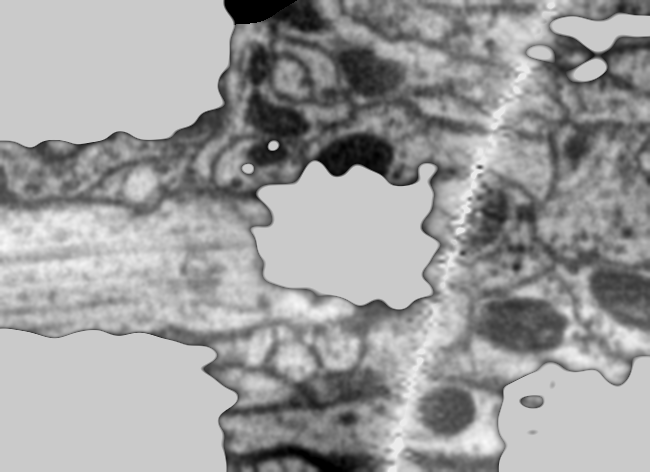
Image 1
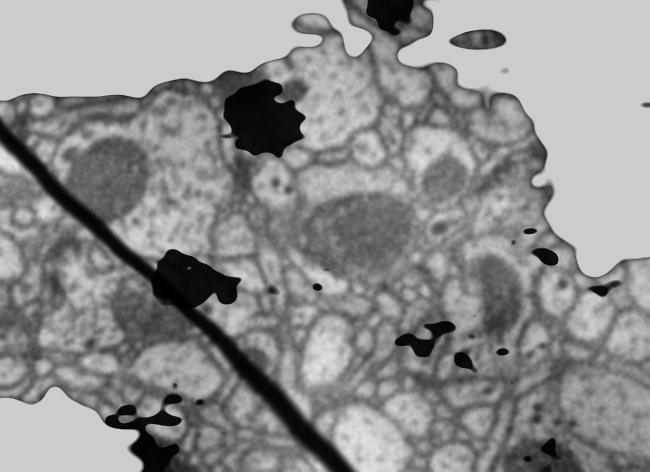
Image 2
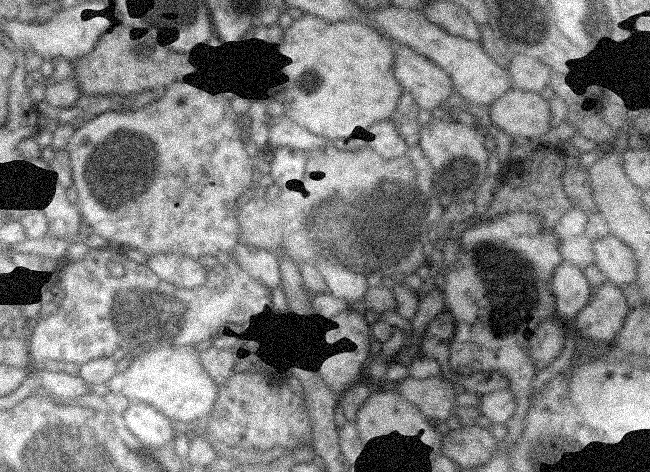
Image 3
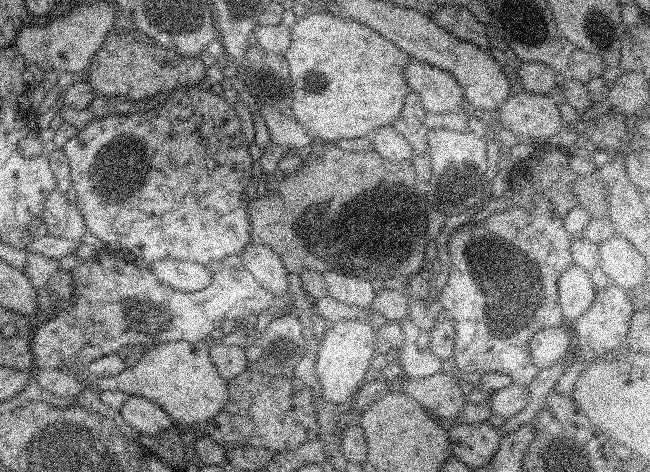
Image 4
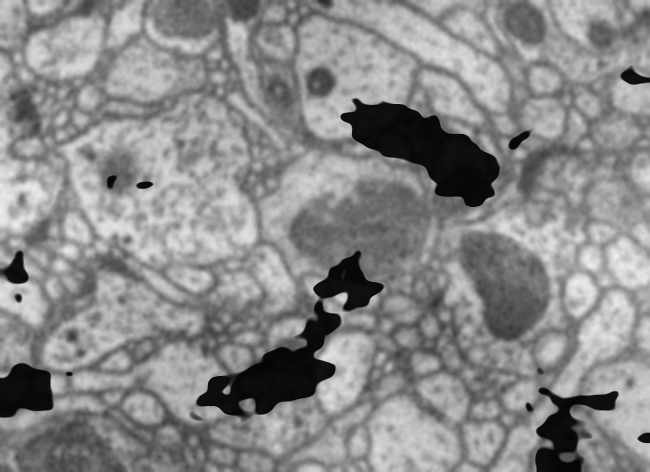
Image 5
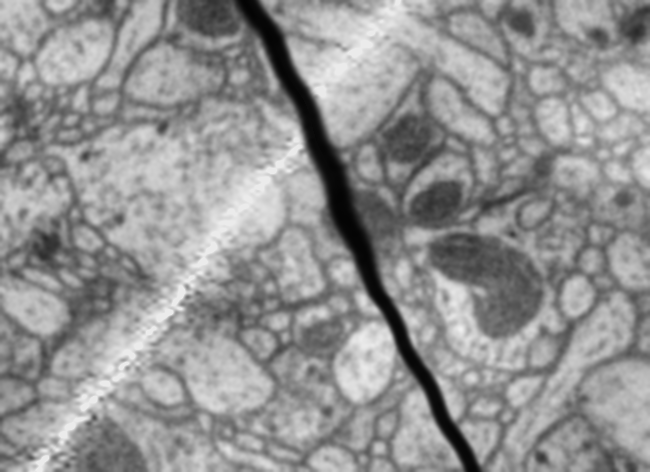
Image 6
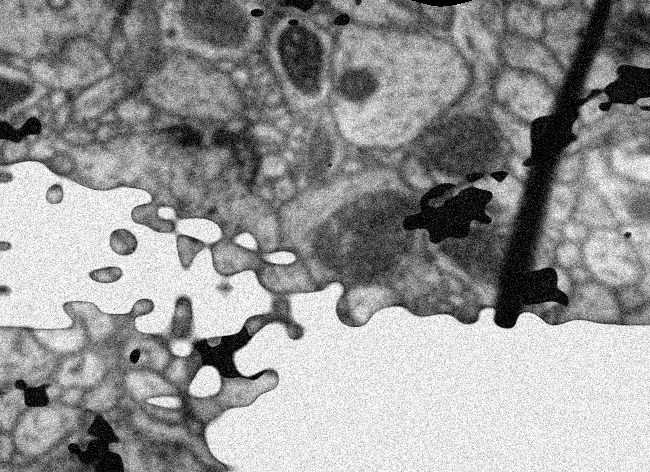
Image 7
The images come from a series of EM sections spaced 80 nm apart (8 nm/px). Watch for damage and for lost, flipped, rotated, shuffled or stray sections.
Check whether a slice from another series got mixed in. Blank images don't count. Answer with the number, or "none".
1

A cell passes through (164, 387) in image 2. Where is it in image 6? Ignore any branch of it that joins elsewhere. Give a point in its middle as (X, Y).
(221, 375)

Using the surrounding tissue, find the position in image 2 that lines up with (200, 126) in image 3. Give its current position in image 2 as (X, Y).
(186, 139)

